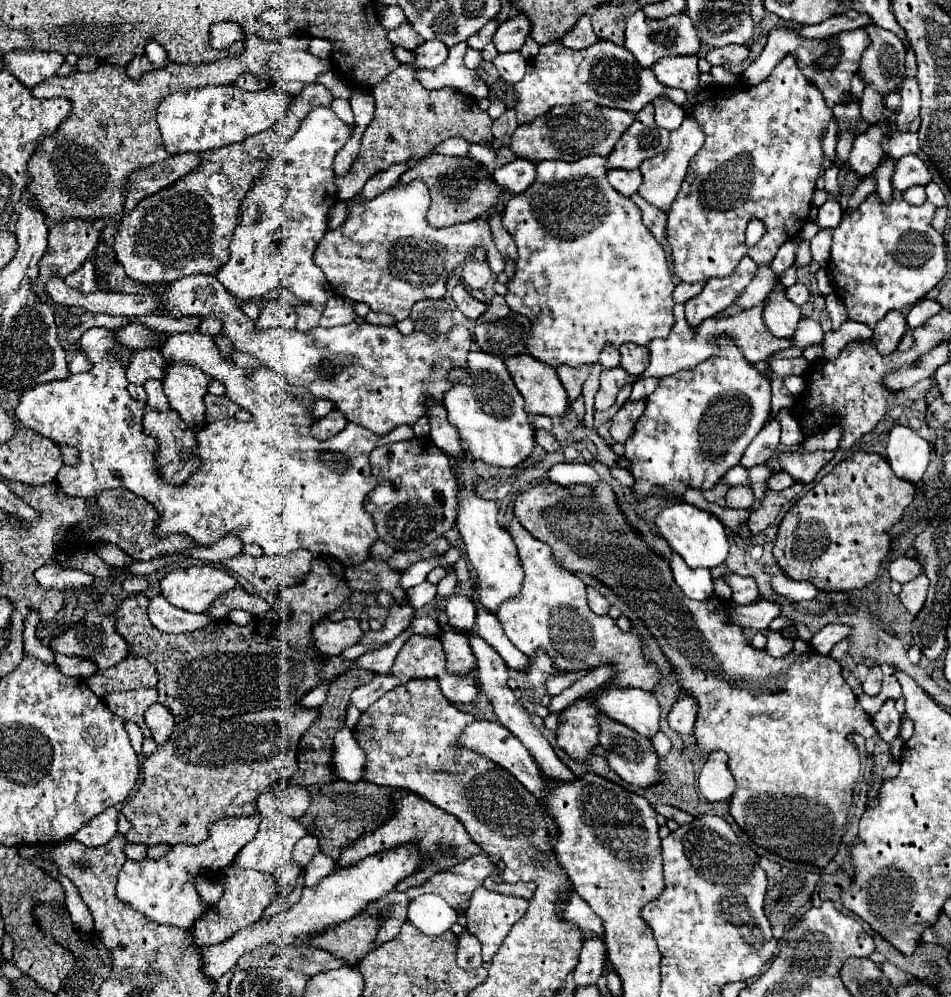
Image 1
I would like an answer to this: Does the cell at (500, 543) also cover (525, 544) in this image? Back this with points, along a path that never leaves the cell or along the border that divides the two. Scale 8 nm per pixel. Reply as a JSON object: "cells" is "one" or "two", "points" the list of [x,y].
{"cells":"two","points":[[496,615],[505,601],[518,597],[524,579],[524,571],[519,563],[516,545],[508,531]]}

